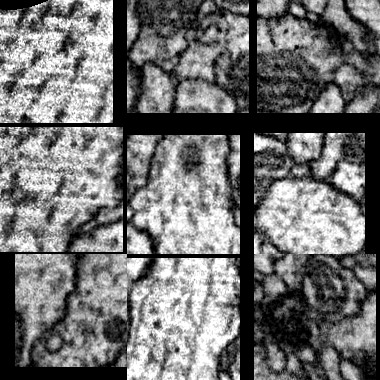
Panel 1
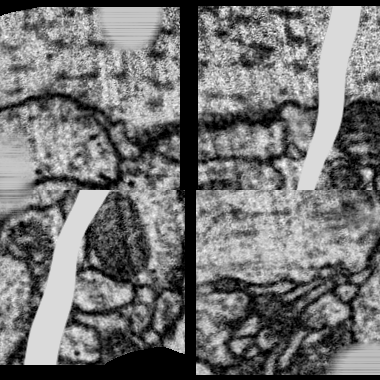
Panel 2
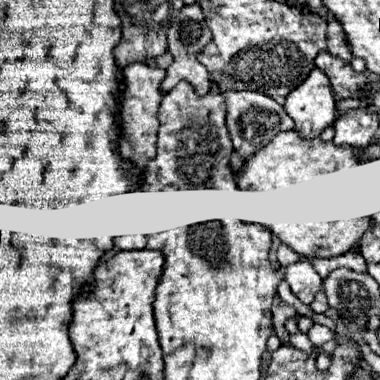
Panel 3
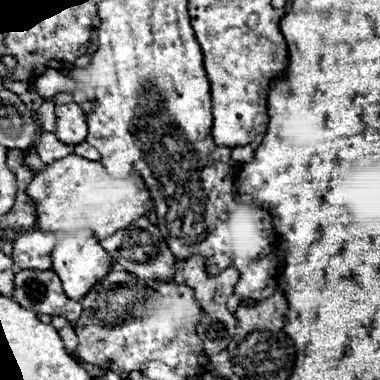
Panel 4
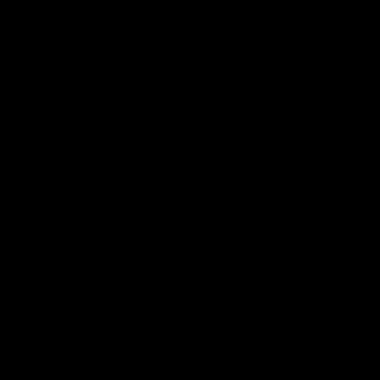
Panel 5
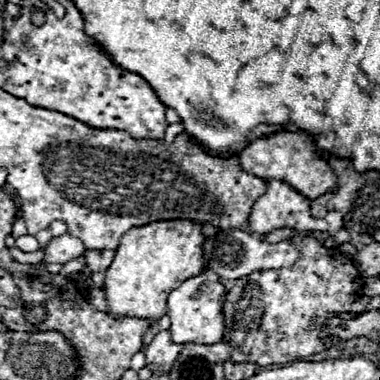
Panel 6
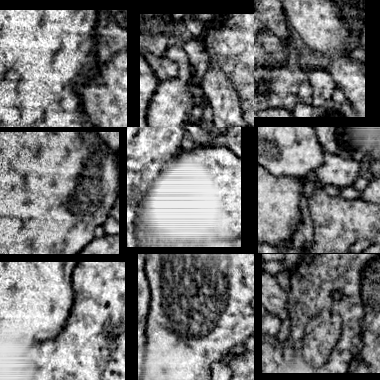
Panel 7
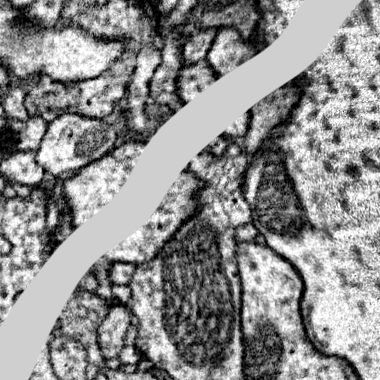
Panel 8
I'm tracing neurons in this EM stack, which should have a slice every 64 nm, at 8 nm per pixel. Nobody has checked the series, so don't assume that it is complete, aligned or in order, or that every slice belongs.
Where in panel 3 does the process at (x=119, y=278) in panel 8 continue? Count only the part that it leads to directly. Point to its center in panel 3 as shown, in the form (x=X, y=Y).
(x=287, y=255)

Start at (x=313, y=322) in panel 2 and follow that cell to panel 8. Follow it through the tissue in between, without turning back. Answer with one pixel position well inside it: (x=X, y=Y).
(x=117, y=321)

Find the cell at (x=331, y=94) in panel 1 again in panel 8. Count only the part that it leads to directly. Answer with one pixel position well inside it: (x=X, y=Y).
(x=69, y=142)

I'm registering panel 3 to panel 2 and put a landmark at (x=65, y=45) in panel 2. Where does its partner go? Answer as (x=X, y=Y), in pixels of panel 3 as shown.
(x=19, y=288)

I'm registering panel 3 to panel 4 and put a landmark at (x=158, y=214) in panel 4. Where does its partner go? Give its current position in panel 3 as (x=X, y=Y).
(x=225, y=152)

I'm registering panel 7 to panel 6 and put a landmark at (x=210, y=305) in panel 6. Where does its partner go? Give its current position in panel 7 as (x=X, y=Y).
(x=282, y=136)

